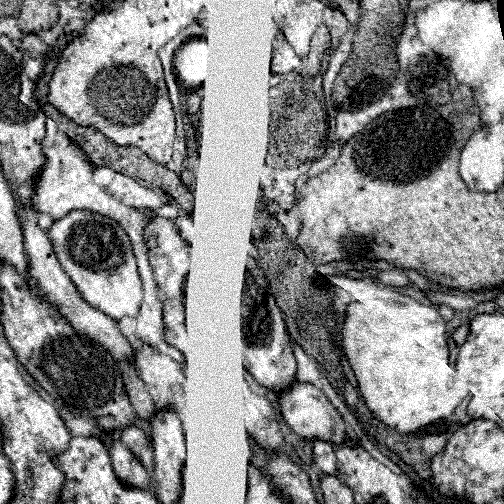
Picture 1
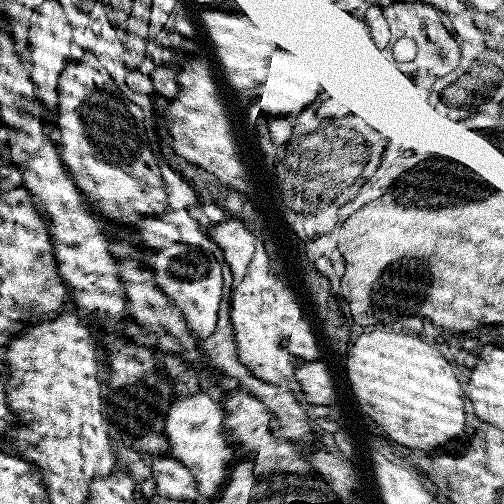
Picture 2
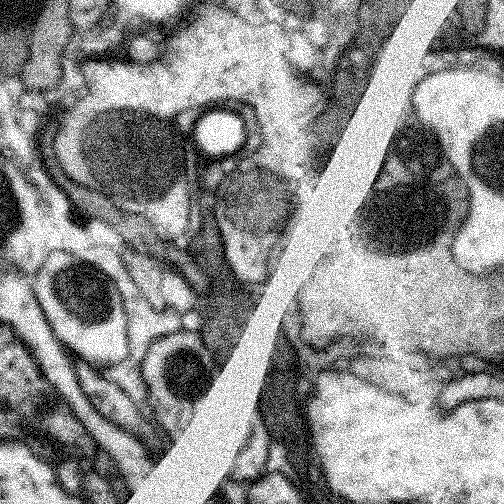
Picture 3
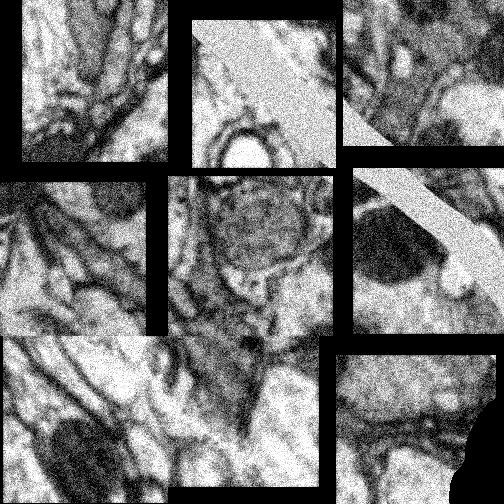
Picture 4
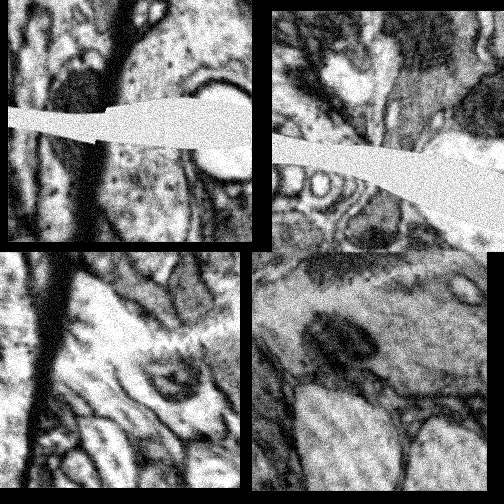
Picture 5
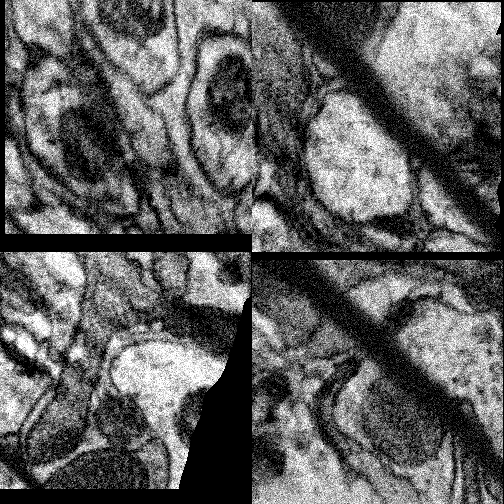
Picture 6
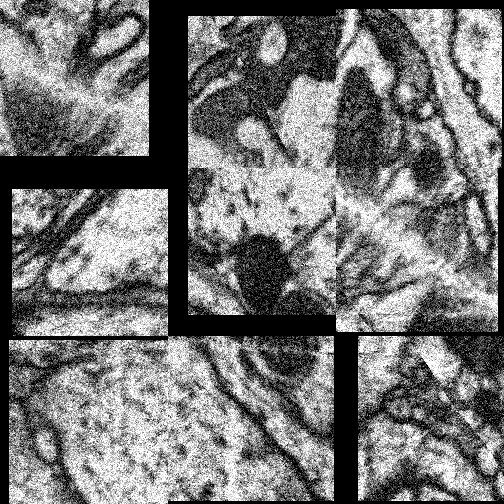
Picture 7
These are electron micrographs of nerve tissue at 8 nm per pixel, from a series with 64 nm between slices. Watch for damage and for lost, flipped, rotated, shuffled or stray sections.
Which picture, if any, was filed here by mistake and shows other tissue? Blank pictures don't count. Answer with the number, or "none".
7

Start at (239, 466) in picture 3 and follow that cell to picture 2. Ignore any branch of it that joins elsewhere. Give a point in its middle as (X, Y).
(281, 341)

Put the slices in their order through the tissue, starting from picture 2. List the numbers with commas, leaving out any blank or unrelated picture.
2, 5, 4, 1, 6, 3

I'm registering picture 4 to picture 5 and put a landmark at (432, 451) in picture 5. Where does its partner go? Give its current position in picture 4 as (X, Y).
(399, 484)

